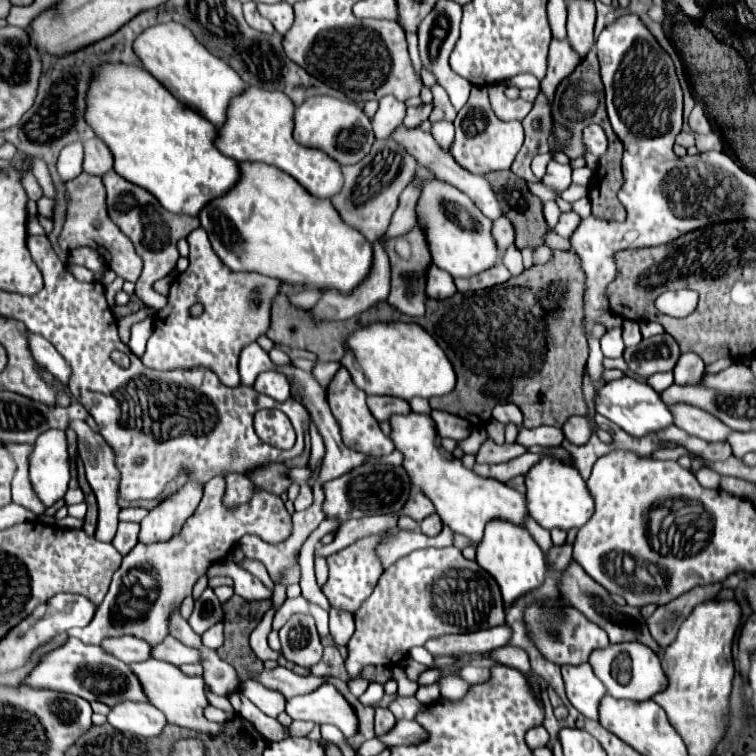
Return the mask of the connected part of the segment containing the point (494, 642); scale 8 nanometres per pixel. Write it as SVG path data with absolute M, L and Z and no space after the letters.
M495 626L471 634L445 634L431 638L425 648L435 656L457 656L457 654L485 654L489 650L507 646L511 640L509 626Z

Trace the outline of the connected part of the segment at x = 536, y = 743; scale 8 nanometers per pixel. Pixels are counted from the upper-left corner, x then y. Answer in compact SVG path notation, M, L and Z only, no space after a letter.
M537 726L537 728L527 730L525 742L527 742L529 748L539 748L539 746L545 746L549 742L549 734L547 734L547 730L543 726Z

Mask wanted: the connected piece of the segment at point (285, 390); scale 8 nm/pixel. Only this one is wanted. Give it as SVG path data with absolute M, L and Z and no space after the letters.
M263 372L257 376L253 388L257 392L263 392L267 396L271 396L277 402L283 402L289 398L289 382L283 374L277 372Z

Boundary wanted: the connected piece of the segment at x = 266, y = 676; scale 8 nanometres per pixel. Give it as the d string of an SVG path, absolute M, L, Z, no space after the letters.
M283 666L263 668L255 676L255 680L261 682L269 690L281 692L285 698L307 694L307 692L315 690L319 684L323 684L323 678L319 678L319 676L299 676L299 674L295 674Z

